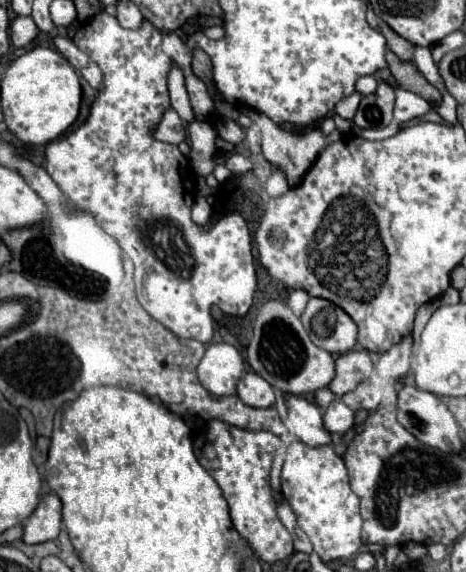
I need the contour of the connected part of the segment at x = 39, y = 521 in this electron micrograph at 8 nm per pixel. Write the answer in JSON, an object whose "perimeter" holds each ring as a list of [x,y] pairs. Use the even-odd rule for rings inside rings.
{"perimeter":[[[55,492],[45,494],[33,514],[25,522],[23,540],[25,544],[39,544],[59,536],[61,530],[61,500]]]}

